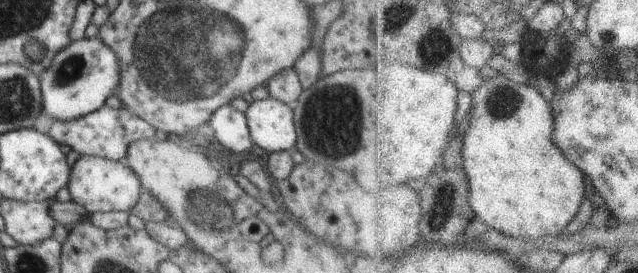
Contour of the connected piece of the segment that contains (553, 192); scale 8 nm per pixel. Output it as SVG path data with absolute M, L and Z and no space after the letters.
M505 75L487 79L472 96L471 124L464 137L463 157L471 181L470 200L475 213L490 228L530 242L547 235L561 235L577 219L581 205L585 203L587 177L553 139L557 121L552 102L547 101L539 89Z

